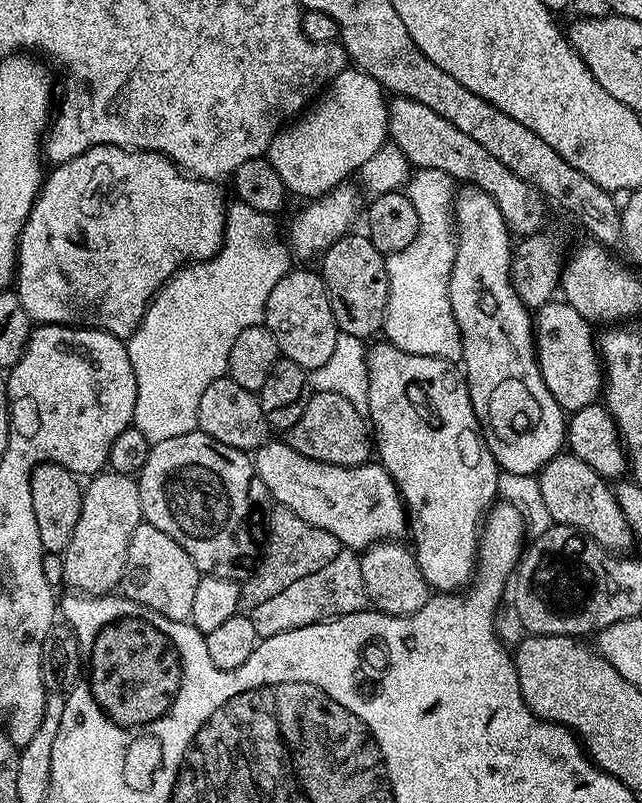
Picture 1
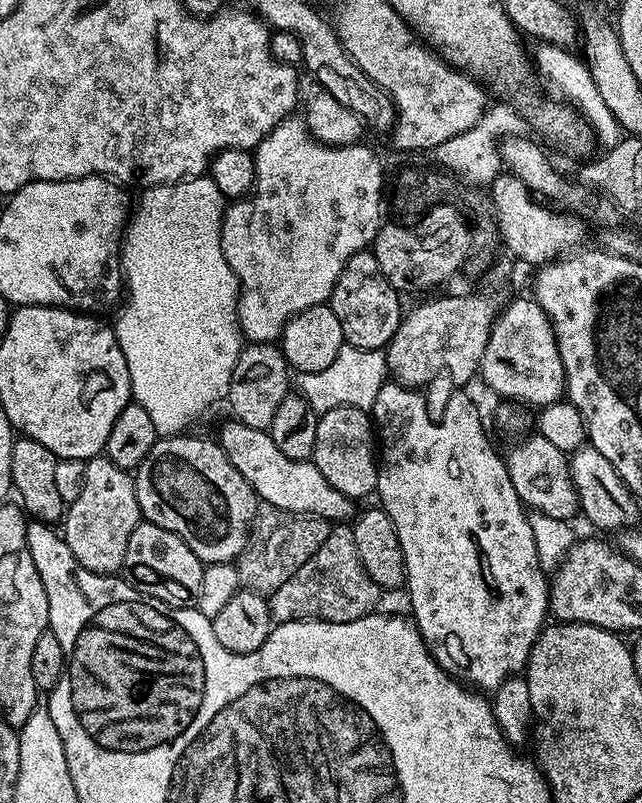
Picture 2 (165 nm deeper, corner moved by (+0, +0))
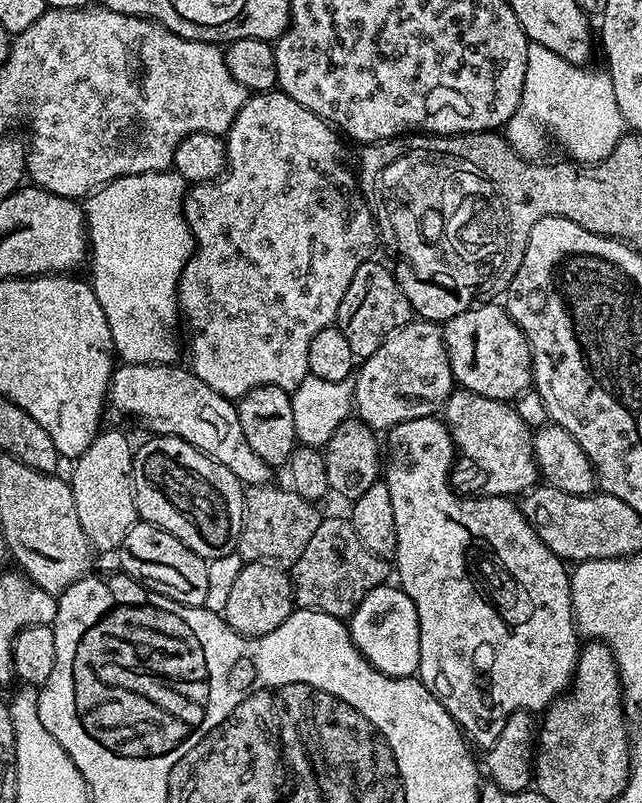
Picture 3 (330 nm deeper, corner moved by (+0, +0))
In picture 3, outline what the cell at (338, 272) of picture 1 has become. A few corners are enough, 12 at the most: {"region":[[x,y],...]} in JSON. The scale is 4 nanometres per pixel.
{"region":[[358,266],[335,327],[367,358],[414,316],[393,269]]}

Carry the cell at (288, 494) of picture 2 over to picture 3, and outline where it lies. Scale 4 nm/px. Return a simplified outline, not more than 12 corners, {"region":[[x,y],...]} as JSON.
{"region":[[125,364],[108,400],[245,486],[273,469],[236,404],[176,364]]}

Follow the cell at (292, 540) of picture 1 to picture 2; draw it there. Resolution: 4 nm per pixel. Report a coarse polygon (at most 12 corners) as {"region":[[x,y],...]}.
{"region":[[264,506],[235,561],[270,594],[326,542],[320,516]]}

